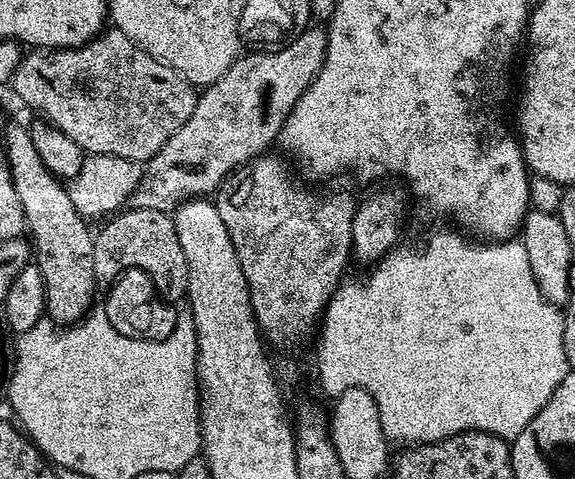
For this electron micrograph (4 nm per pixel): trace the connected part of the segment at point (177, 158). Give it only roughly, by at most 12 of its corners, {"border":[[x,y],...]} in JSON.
{"border":[[326,28],[239,55],[145,161],[129,207],[173,213],[277,141]]}

